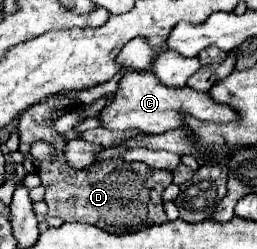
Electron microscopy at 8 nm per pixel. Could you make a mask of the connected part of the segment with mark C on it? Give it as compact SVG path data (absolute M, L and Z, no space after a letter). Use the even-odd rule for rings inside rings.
M150 70L124 74L114 102L100 112L100 118L104 120L104 128L108 130L124 132L136 128L146 134L158 134L158 132L182 128L186 126L186 116L194 116L198 120L208 120L208 122L238 120L238 112L234 108L216 102L210 94L192 88L168 88L160 84L160 80Z

